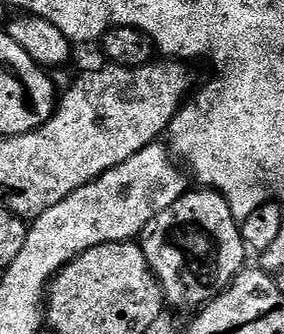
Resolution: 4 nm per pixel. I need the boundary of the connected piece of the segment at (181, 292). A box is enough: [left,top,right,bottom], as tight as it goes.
[138,188,246,311]

